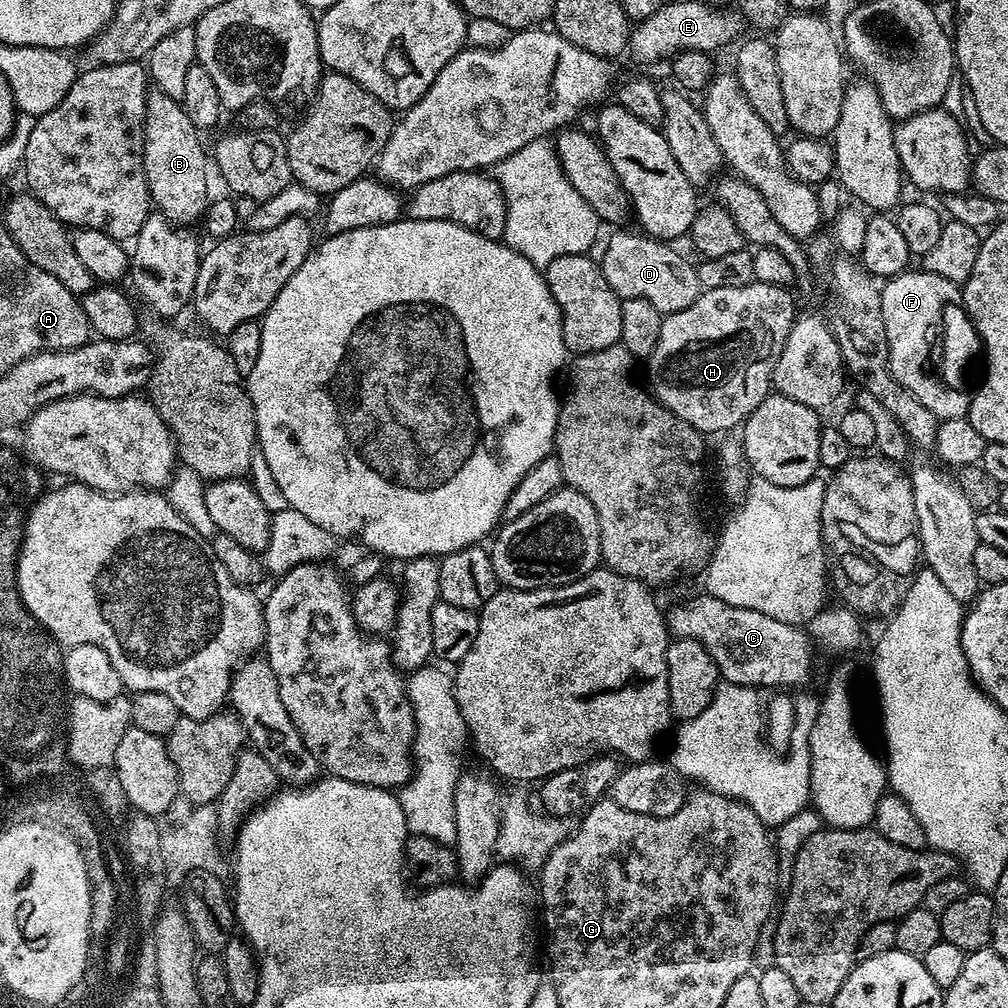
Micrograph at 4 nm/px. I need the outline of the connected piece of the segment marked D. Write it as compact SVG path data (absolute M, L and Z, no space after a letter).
M624 230L613 231L616 233L609 238L608 245L604 248L604 257L599 257L598 260L601 270L604 271L606 282L610 282L610 286L616 291L617 296L625 300L630 298L646 298L646 302L650 302L650 306L654 306L662 314L686 310L686 306L690 306L698 299L702 289L698 282L696 264L693 261L690 262L686 257L679 256L672 249L675 247L671 243L653 240L651 236L641 234L639 231L636 231L637 233L620 231Z

